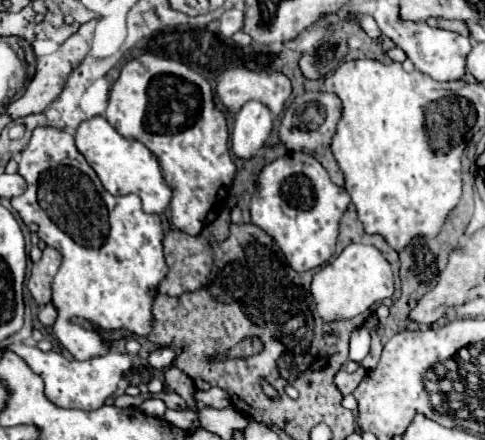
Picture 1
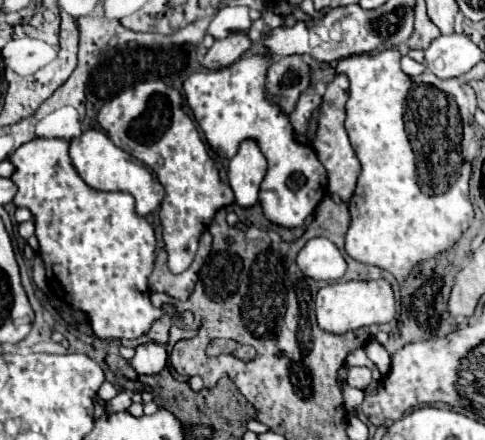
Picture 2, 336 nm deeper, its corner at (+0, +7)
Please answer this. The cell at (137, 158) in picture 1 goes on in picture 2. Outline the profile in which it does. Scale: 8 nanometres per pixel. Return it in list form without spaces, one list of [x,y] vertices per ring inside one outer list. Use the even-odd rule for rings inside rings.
[[[90,129],[90,131],[82,133],[80,137],[72,139],[70,141],[70,159],[72,159],[76,173],[92,189],[130,193],[134,197],[134,211],[138,217],[146,217],[148,213],[152,213],[164,197],[164,189],[162,189],[160,181],[144,165],[132,161],[132,157],[126,151],[122,151],[120,147],[116,147],[110,141],[110,137],[102,131]]]

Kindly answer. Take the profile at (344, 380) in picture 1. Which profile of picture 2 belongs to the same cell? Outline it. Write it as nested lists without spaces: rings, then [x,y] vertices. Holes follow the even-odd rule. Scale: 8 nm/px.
[[[348,367],[348,377],[346,377],[346,383],[350,387],[358,387],[358,389],[364,389],[372,379],[372,371],[368,367]]]

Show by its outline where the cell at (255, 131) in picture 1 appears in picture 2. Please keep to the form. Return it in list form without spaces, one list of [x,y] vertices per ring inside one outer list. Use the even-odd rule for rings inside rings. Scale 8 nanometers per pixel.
[[[244,141],[236,153],[236,157],[230,159],[230,167],[228,167],[228,183],[234,191],[236,203],[240,207],[252,207],[258,203],[258,191],[260,191],[260,183],[264,179],[266,173],[266,159],[262,155],[262,151],[256,147],[254,141]]]

